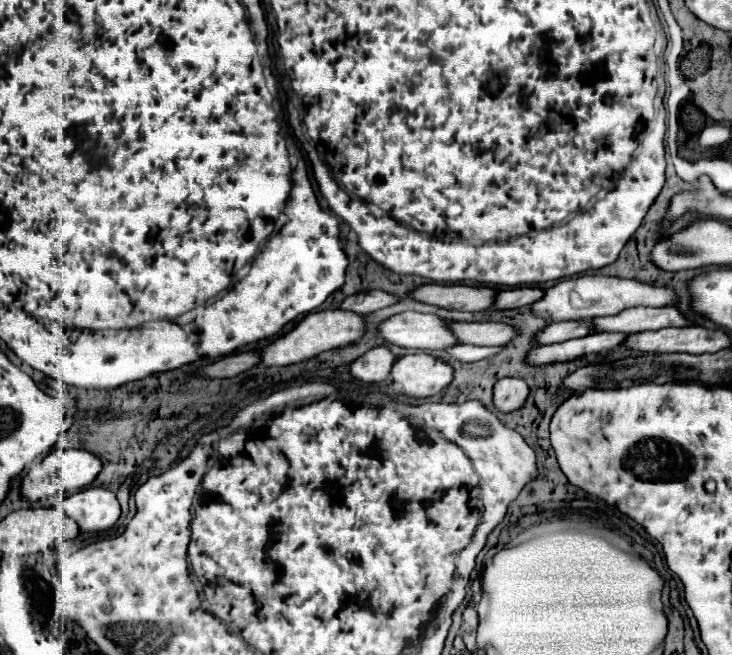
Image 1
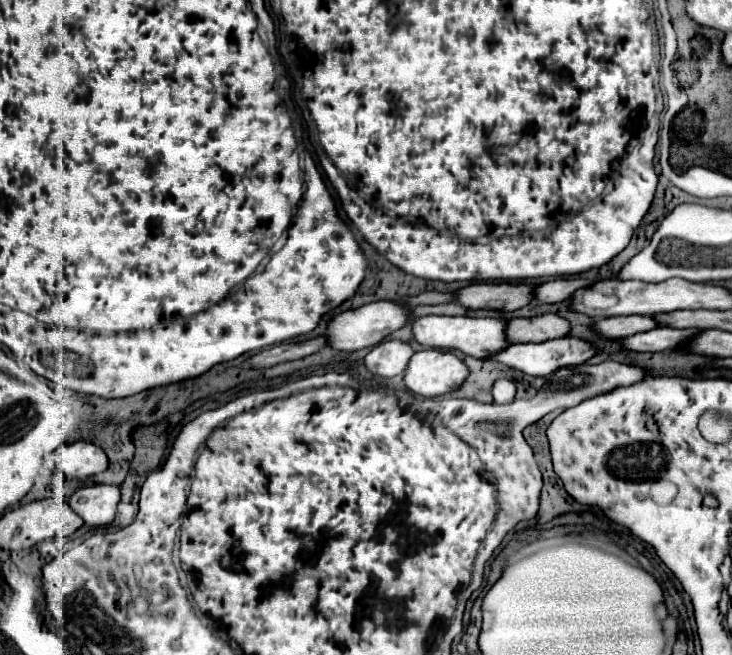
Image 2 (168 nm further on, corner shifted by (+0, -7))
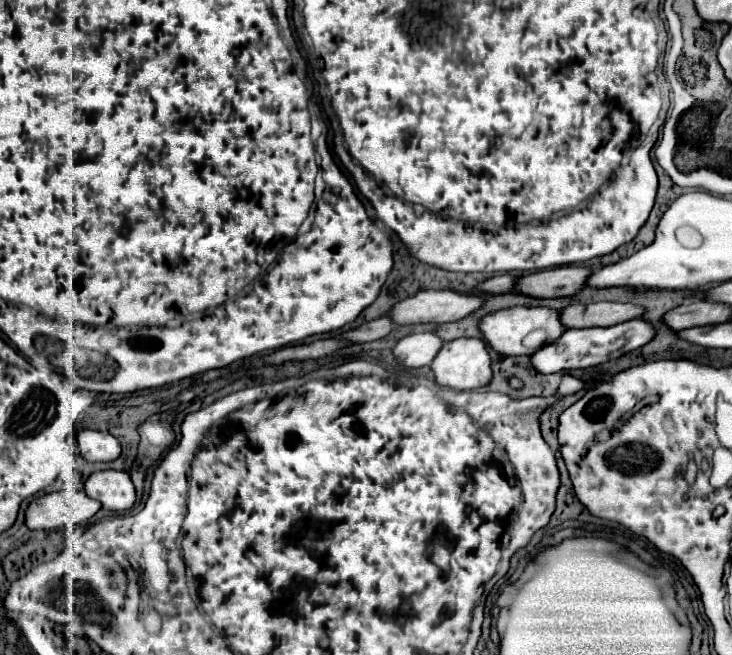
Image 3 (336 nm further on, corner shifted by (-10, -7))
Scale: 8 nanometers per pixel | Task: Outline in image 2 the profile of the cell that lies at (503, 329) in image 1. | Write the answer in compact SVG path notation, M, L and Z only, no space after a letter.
M542 315L532 319L512 319L506 327L508 343L542 343L564 337L570 331L566 319L558 315Z

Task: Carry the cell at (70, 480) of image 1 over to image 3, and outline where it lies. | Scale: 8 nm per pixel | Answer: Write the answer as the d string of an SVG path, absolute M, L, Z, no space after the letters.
M80 431L78 433L78 450L86 461L114 461L120 455L120 443L114 435L102 431Z

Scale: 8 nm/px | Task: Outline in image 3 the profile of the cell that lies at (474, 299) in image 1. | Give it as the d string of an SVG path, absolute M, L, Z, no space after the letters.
M578 265L546 269L520 277L516 285L516 293L524 293L532 297L570 297L576 295L586 285L590 275L592 269Z

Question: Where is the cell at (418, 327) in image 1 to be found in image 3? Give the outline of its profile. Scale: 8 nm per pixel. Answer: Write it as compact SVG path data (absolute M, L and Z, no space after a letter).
M510 307L510 309L502 309L502 311L486 315L480 321L480 329L482 329L484 339L502 355L532 355L534 349L528 349L522 341L534 329L546 329L550 341L556 341L566 331L566 327L560 321L560 311L550 309L550 307Z

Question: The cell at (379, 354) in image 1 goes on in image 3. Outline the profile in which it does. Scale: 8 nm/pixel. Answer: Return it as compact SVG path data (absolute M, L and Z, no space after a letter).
M414 333L398 341L394 355L408 367L422 367L434 361L442 345L444 341L434 333Z

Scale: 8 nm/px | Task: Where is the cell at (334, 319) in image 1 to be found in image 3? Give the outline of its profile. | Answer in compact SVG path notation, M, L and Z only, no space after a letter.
M454 289L420 291L394 305L390 317L402 325L412 323L450 323L468 317L484 305L482 293L458 293Z

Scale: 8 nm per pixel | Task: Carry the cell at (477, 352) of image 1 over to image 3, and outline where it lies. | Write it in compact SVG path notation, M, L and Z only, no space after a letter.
M632 319L612 327L592 327L592 329L568 329L558 341L544 345L532 355L532 365L540 373L564 373L570 369L586 369L600 365L604 361L618 359L638 347L650 343L656 335L656 327L644 319Z

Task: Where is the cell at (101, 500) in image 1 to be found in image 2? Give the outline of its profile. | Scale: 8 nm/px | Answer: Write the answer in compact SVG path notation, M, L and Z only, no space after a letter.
M92 485L82 487L70 497L70 507L88 527L104 527L114 521L116 505L120 501L120 487Z

